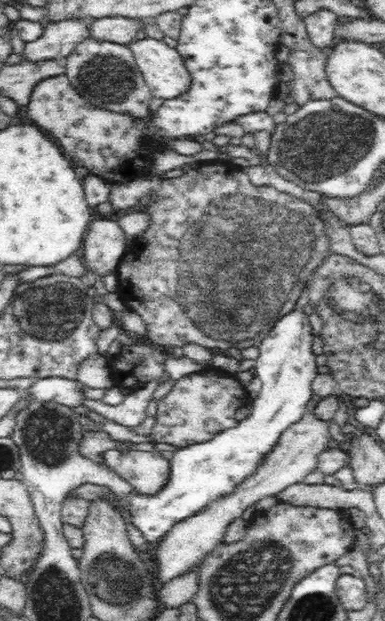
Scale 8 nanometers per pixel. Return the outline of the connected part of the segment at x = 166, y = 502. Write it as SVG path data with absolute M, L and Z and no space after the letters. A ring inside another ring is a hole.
M306 285L302 292L301 299L298 300L297 306L292 311L286 313L278 319L271 331L265 336L260 343L259 357L255 360L255 375L262 381L261 391L254 401L249 401L252 407L252 413L246 419L239 421L236 427L230 430L221 431L216 437L204 443L195 443L191 446L179 447L174 452L172 459L169 461L169 475L160 491L150 494L142 494L134 491L128 495L128 513L130 513L130 523L142 533L142 537L155 545L159 539L168 531L172 524L182 521L196 512L202 511L208 503L218 499L220 495L226 495L232 491L236 483L252 475L256 471L260 459L276 445L277 439L283 434L288 427L294 426L306 414L307 403L312 399L312 380L317 376L316 355L312 352L312 327L308 315L302 311L303 305L307 302L309 290Z

